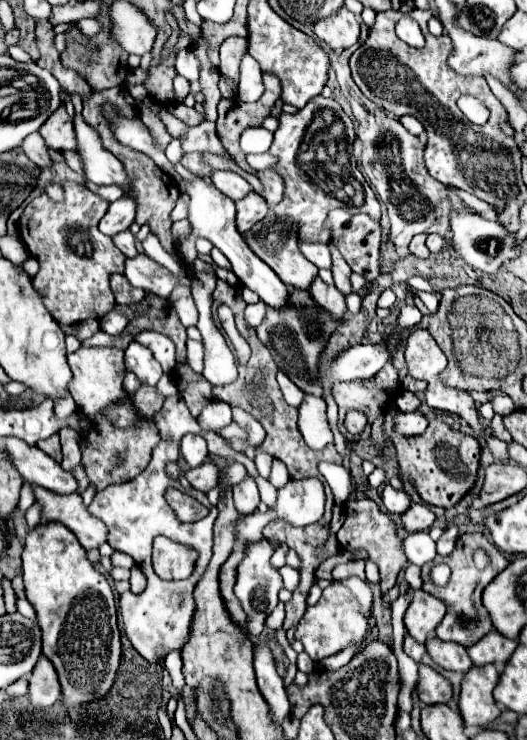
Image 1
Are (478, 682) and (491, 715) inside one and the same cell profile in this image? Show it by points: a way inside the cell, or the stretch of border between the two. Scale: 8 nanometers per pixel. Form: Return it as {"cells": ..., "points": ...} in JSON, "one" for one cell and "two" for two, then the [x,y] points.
{"cells":"one","points":[[483,699]]}

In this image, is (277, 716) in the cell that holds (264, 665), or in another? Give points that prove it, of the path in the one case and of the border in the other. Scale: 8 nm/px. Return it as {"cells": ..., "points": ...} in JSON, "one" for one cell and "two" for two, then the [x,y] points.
{"cells":"one","points":[[279,698]]}

